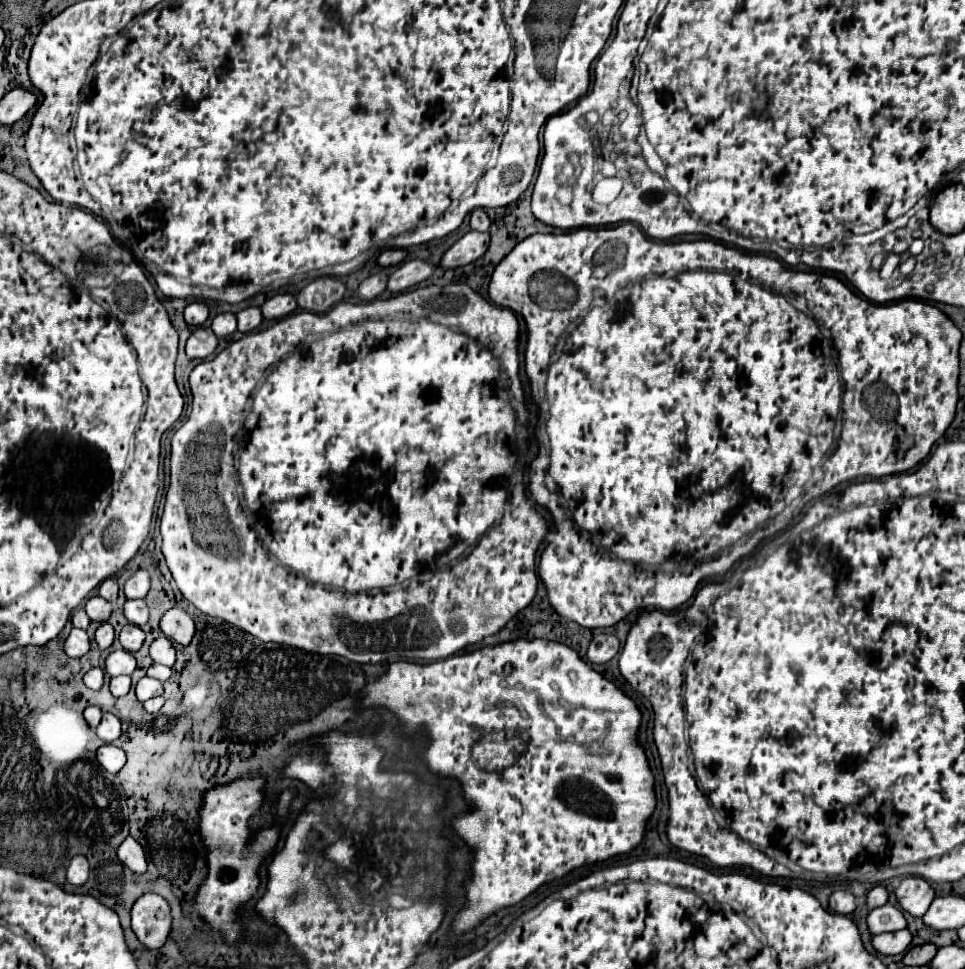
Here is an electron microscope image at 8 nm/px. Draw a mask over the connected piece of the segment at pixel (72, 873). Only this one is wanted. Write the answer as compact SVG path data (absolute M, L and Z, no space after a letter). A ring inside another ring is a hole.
M74 856L70 860L70 866L66 870L66 878L70 884L74 886L84 886L86 880L88 880L88 874L90 874L90 868L88 868L88 860L84 856Z

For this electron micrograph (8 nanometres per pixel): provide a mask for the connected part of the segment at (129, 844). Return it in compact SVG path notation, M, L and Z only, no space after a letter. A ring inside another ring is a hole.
M128 836L120 848L118 848L118 858L136 874L144 874L146 872L146 854L144 848L132 838Z

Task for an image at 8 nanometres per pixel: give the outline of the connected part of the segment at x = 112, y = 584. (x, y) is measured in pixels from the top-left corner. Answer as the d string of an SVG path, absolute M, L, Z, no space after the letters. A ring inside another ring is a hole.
M106 578L106 580L100 584L98 594L100 594L102 598L106 598L108 602L114 602L114 600L118 598L118 584L116 584L116 580L114 580L114 578Z

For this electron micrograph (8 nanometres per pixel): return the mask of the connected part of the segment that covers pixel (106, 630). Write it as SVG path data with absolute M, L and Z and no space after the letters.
M104 622L104 624L96 630L96 642L98 642L100 650L106 650L106 648L114 642L114 628L112 628L112 624Z

